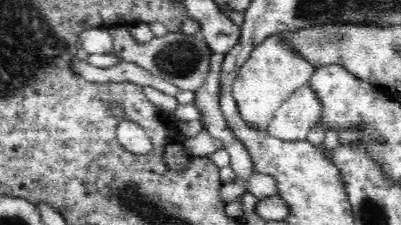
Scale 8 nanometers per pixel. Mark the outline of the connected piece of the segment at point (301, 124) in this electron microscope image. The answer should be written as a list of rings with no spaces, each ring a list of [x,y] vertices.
[[[311,84],[302,85],[295,90],[284,101],[275,112],[271,123],[267,127],[267,134],[272,137],[279,138],[285,141],[301,141],[305,140],[313,127],[316,127],[321,122],[321,115],[323,115],[323,108],[319,98],[315,96],[315,90],[311,88]]]

